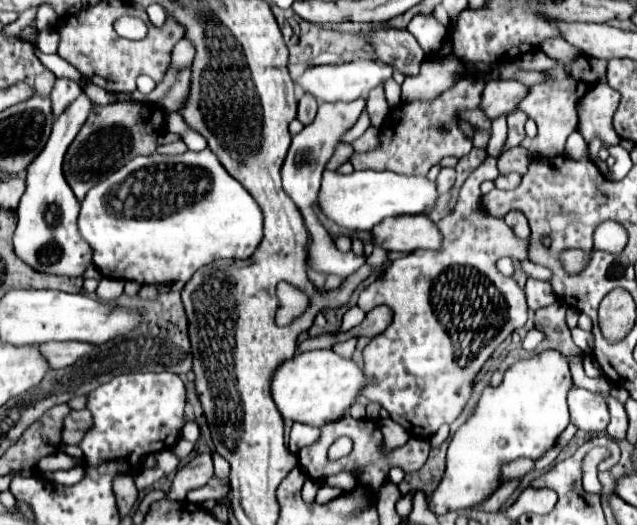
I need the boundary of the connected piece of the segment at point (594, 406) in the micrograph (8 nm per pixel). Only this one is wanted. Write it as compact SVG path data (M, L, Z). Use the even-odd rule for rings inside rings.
M572 387L568 393L568 405L570 405L570 419L574 425L578 425L578 429L594 433L606 431L610 413L604 393L592 393L588 389Z

